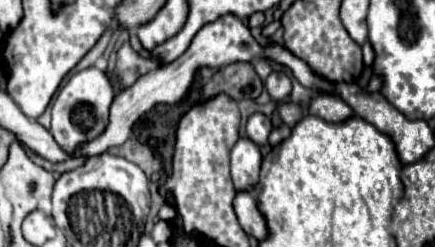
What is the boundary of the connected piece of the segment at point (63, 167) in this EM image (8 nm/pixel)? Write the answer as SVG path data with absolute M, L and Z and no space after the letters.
M76 158L76 160L68 160L68 162L62 162L62 164L52 164L52 162L44 162L44 160L38 160L44 168L48 168L50 172L66 172L66 170L72 170L76 166L80 166L84 162L84 158Z

